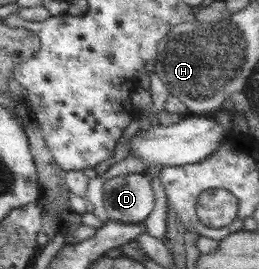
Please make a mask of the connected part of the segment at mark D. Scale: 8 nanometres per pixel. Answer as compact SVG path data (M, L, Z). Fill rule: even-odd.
M144 173L117 175L104 181L102 202L109 220L143 222L153 209L155 195Z

